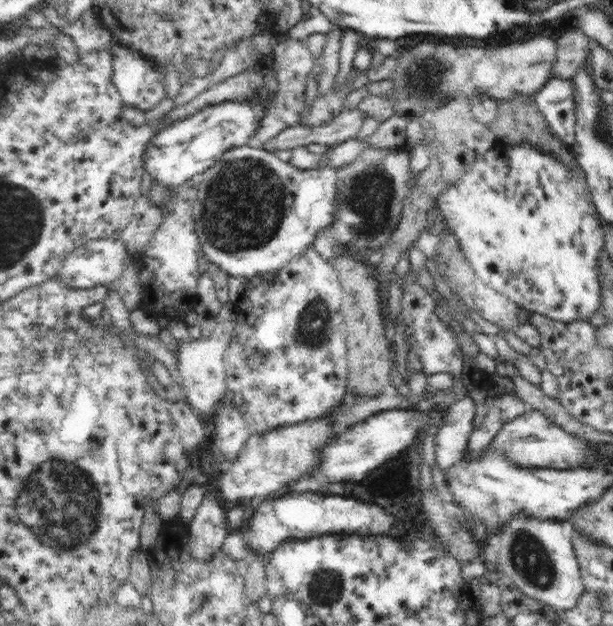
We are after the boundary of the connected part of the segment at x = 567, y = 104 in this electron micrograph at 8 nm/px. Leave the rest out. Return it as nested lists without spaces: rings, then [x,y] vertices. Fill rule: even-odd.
[[[551,77],[538,92],[533,94],[536,106],[551,131],[570,144],[573,144],[576,126],[573,92],[572,78]]]

